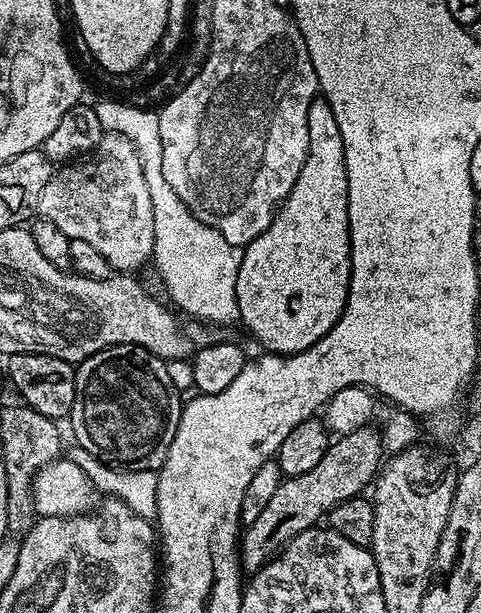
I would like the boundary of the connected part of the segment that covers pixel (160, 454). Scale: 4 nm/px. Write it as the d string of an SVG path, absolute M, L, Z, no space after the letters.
M111 346L79 362L70 415L75 445L119 470L159 471L170 452L170 444L174 444L174 432L178 432L182 409L182 397L176 391L176 382L168 366L165 359L154 356L141 346Z

